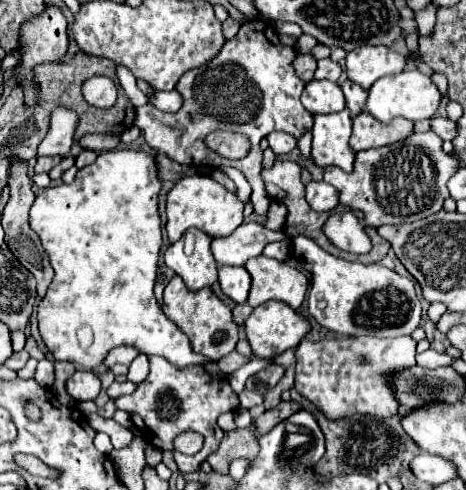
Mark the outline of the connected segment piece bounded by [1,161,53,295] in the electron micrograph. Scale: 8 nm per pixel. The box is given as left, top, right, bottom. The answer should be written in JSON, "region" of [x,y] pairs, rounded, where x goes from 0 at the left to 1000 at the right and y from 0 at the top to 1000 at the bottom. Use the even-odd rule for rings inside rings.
{"region":[[[24,333],[24,365],[19,365],[19,386],[24,386],[24,406],[19,406],[19,414],[11,418],[11,427],[6,427],[6,447],[2,447],[2,455],[6,455],[6,467],[11,467],[11,496],[19,500],[19,508],[24,508],[24,516],[41,529],[41,537],[49,541],[49,545],[58,545],[71,561],[75,561],[75,569],[79,569],[79,602],[97,602],[97,594],[101,594],[101,586],[105,586],[105,578],[109,578],[109,569],[114,569],[114,549],[109,549],[109,541],[105,541],[105,524],[101,524],[101,516],[97,516],[97,508],[88,504],[88,492],[84,492],[84,484],[67,471],[67,463],[62,463],[62,427],[67,427],[67,418],[71,418],[71,410],[75,410],[75,398],[71,398],[71,390],[67,390],[67,365],[62,365],[62,357],[58,357],[58,333]]]}

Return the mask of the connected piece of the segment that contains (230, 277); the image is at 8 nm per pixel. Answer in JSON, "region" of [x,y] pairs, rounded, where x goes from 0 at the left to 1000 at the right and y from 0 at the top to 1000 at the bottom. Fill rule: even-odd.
{"region":[[[470,545],[470,578],[479,598],[504,618],[530,618],[539,565],[526,545]]]}

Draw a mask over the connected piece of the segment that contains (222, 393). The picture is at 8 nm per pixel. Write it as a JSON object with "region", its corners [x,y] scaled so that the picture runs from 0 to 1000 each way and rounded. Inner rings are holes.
{"region":[[[320,724],[320,745],[324,745],[320,769],[303,786],[294,786],[294,794],[281,806],[255,810],[247,822],[255,835],[277,843],[285,867],[303,880],[303,888],[324,908],[350,920],[371,920],[376,945],[388,965],[414,965],[444,937],[448,924],[466,920],[470,900],[479,892],[479,880],[466,867],[466,851],[479,839],[504,839],[513,827],[513,810],[496,794],[487,773],[453,769],[431,745],[380,753],[354,729],[341,729],[341,724]],[[393,880],[418,880],[440,892],[436,916],[427,924],[393,929],[371,916],[376,888]]]}

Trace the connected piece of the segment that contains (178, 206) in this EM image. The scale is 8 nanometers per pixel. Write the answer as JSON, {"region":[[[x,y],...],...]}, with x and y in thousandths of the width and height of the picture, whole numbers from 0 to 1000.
{"region":[[[406,357],[384,365],[363,390],[358,390],[358,480],[363,492],[376,496],[388,488],[388,480],[418,463],[440,471],[453,484],[479,484],[483,471],[504,471],[521,455],[521,414],[513,402],[496,390],[487,390],[479,378],[457,369],[440,357]]]}

